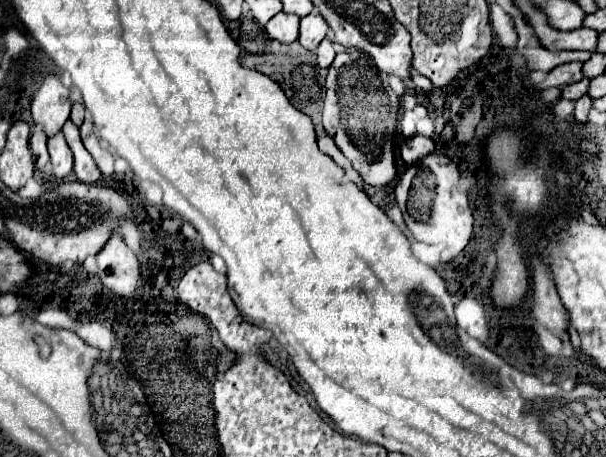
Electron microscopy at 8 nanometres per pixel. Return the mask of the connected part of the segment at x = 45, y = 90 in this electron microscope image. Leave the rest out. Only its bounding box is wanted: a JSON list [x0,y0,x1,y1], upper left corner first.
[31,75,69,137]

